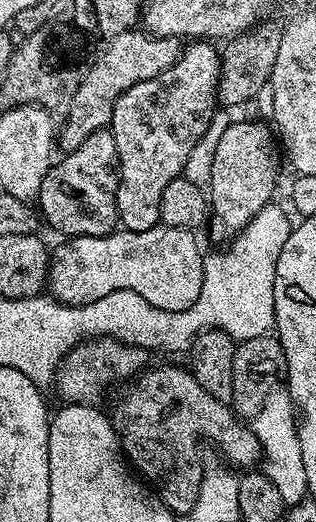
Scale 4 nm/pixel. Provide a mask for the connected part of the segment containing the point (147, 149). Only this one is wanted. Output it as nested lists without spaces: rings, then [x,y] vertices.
[[[192,41],[183,48],[178,61],[170,65],[158,77],[130,85],[118,97],[112,110],[110,130],[114,145],[118,145],[120,162],[120,180],[116,194],[116,217],[119,226],[125,231],[145,231],[160,223],[162,193],[170,181],[181,178],[184,166],[190,157],[190,151],[198,144],[198,139],[206,133],[210,119],[218,108],[217,91],[219,89],[221,52],[212,48],[208,41]]]

